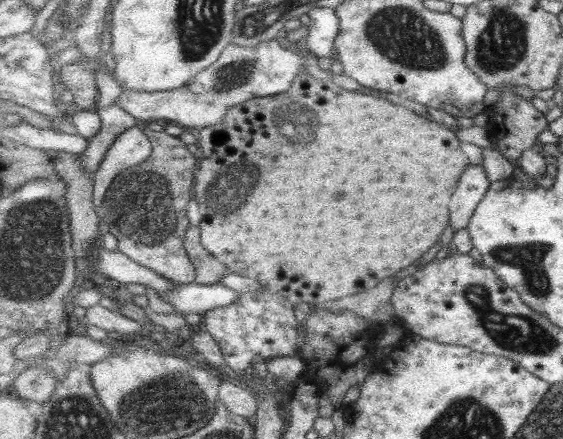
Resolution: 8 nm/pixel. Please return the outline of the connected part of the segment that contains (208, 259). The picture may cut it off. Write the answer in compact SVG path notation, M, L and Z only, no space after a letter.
M191 224L185 238L186 251L197 268L196 282L201 285L220 283L220 279L230 270L205 248L201 241L201 232L200 226Z

